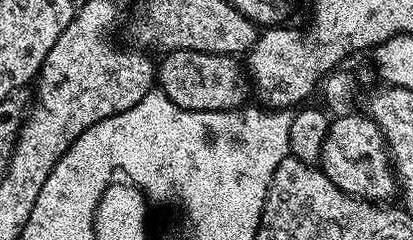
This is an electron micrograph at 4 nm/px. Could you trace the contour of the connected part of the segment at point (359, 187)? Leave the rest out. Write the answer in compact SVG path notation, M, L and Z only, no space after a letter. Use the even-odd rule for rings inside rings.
M352 111L332 120L329 135L325 135L325 147L321 147L319 165L323 174L341 192L354 197L364 197L367 201L387 203L397 193L393 158L387 151L387 140L383 138L377 123L362 112L359 113Z

